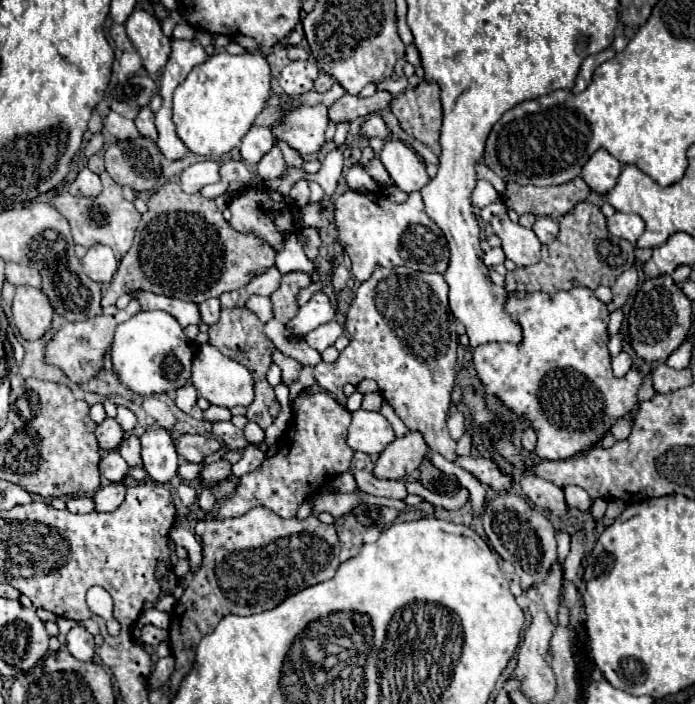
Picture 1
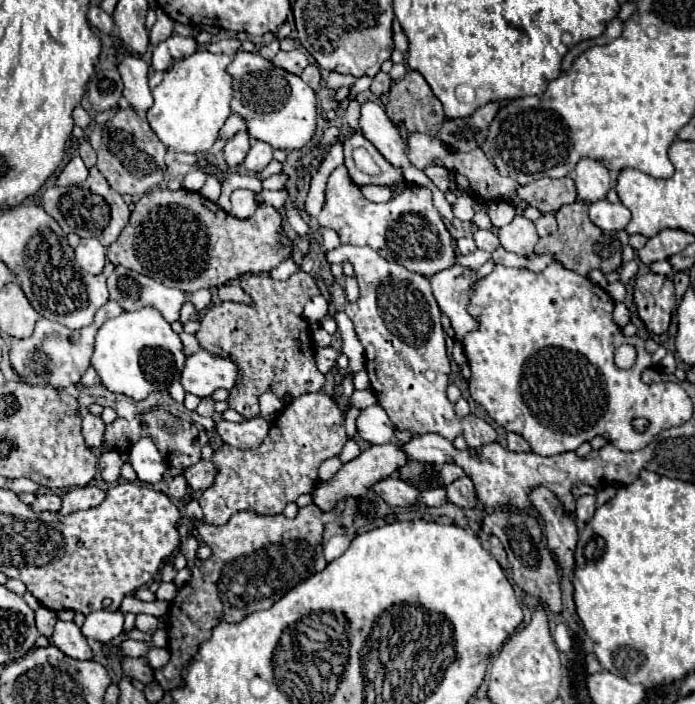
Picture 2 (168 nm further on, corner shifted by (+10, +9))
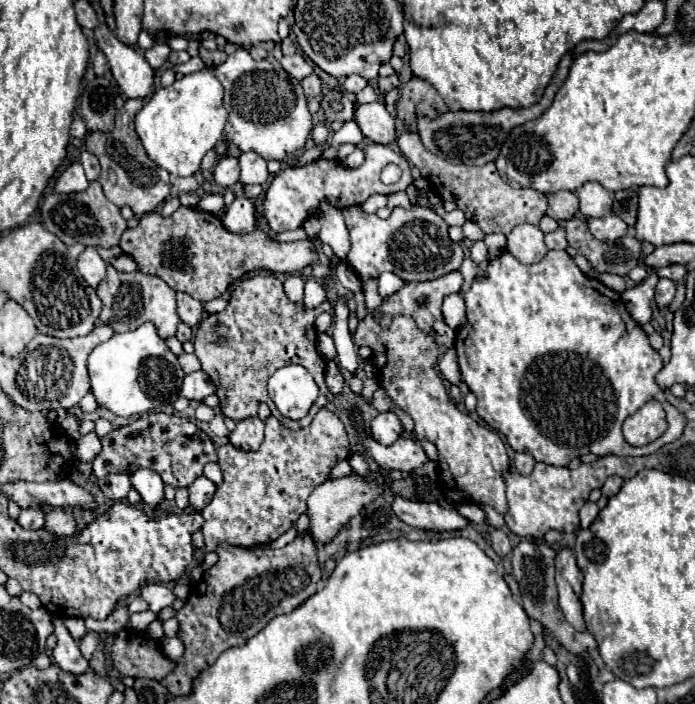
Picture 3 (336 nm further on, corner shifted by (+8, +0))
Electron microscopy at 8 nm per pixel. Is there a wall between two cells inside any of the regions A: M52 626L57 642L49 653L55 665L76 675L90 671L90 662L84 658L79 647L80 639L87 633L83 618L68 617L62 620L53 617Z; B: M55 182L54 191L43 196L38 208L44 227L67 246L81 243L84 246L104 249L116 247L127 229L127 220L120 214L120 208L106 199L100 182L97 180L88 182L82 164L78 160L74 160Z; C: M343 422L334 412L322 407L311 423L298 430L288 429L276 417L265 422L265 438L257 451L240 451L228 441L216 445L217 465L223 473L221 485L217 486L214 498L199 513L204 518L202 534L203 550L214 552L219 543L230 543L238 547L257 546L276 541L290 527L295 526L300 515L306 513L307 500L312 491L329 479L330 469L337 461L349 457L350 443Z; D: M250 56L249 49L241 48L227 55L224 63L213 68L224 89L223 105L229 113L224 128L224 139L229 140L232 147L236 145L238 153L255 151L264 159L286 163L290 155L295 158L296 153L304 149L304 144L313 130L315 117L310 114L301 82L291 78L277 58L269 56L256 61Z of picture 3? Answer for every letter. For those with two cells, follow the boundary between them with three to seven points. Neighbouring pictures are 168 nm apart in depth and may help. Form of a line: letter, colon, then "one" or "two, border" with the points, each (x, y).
A: two, border (63, 620), (67, 630), (78, 641)
B: two, border (89, 182), (81, 191), (69, 193), (54, 191)
C: one
D: one

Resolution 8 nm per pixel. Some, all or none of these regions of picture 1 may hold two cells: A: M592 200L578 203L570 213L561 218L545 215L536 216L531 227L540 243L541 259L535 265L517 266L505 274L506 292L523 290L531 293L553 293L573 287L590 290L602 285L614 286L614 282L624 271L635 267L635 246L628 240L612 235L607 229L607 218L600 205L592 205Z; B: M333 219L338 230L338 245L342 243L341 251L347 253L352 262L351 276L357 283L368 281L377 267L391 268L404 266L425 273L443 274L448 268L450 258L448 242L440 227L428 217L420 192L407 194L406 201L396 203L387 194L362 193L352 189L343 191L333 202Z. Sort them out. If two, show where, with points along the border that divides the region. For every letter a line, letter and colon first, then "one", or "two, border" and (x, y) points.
A: two, border (558, 219), (556, 236), (550, 242), (543, 244)
B: one

